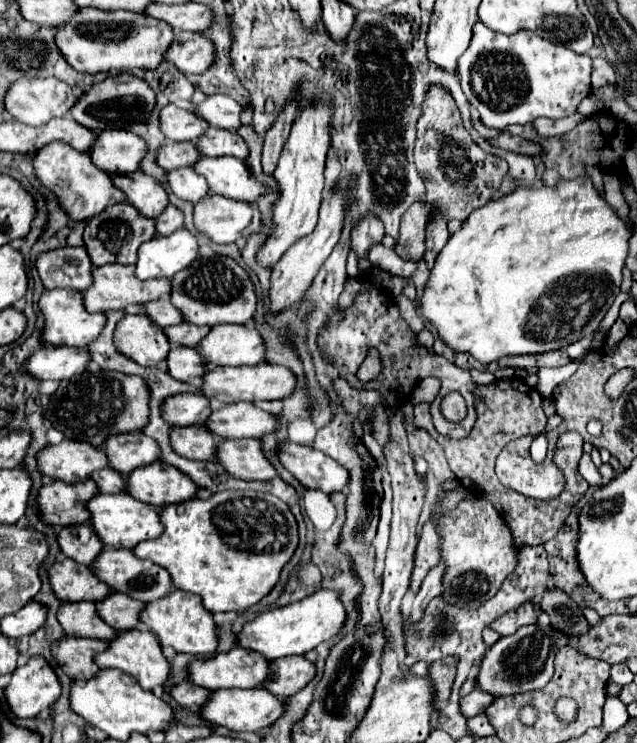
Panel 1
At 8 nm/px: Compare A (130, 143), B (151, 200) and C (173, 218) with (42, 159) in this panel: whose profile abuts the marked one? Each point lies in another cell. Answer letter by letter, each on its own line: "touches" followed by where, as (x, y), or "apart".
A: touches (98, 166)
B: touches (119, 188)
C: apart

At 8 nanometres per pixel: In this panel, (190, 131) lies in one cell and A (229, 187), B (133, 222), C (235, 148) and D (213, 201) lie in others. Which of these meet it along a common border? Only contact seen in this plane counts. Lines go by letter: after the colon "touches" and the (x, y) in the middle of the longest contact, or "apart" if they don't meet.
A: apart
B: apart
C: touches (202, 134)
D: apart

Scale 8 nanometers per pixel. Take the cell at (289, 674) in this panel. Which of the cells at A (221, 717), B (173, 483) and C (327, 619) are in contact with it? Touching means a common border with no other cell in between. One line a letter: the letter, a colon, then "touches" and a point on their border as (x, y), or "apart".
A: touches (273, 693)
B: apart
C: touches (286, 656)

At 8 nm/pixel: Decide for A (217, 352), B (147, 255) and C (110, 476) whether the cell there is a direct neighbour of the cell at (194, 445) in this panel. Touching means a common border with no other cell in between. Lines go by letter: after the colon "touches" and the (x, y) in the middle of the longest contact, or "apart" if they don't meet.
A: apart
B: apart
C: apart

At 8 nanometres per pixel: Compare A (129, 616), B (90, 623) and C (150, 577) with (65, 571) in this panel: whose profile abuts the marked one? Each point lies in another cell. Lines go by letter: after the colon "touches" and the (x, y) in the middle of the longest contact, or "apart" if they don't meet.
A: touches (104, 598)
B: touches (80, 601)
C: touches (99, 579)

